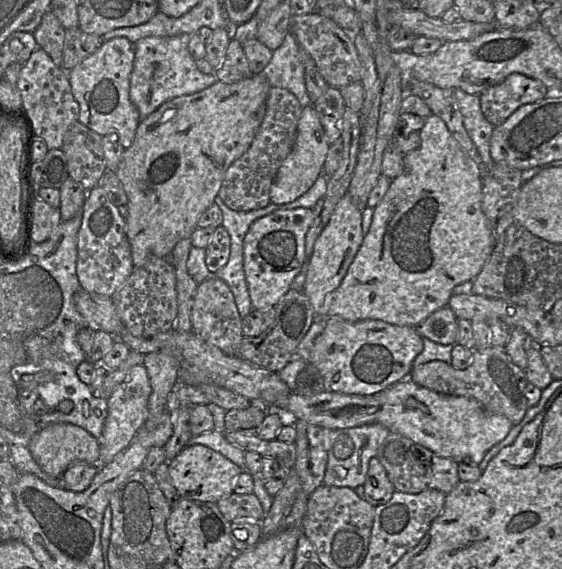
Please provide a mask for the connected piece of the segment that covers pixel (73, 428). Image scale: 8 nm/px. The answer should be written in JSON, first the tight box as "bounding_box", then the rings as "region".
{"bounding_box":[29,423,100,479],"region":[[[54,423],[40,429],[31,439],[29,450],[40,468],[51,478],[59,479],[67,468],[77,462],[85,462],[92,465],[100,463],[100,442],[86,430],[70,423]]]}

